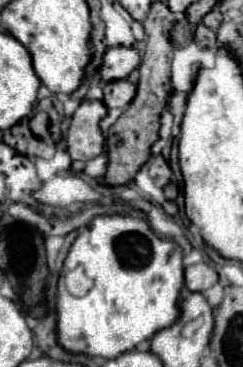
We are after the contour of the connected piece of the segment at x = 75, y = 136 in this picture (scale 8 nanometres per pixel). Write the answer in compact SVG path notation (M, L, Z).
M83 101L71 117L67 131L67 153L73 161L89 161L103 153L105 137L99 121L107 115L101 101Z

